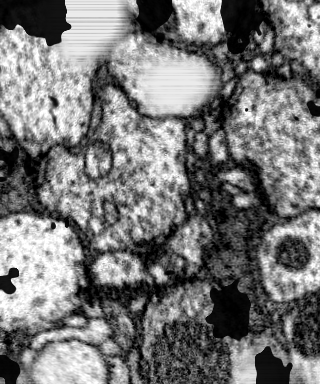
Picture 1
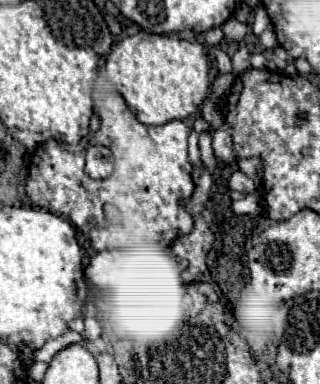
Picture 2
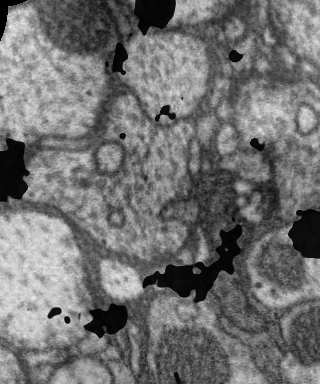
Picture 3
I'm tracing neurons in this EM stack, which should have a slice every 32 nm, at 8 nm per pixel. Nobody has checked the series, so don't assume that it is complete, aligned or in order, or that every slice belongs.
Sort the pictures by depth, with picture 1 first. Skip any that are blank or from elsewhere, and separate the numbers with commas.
1, 2, 3

